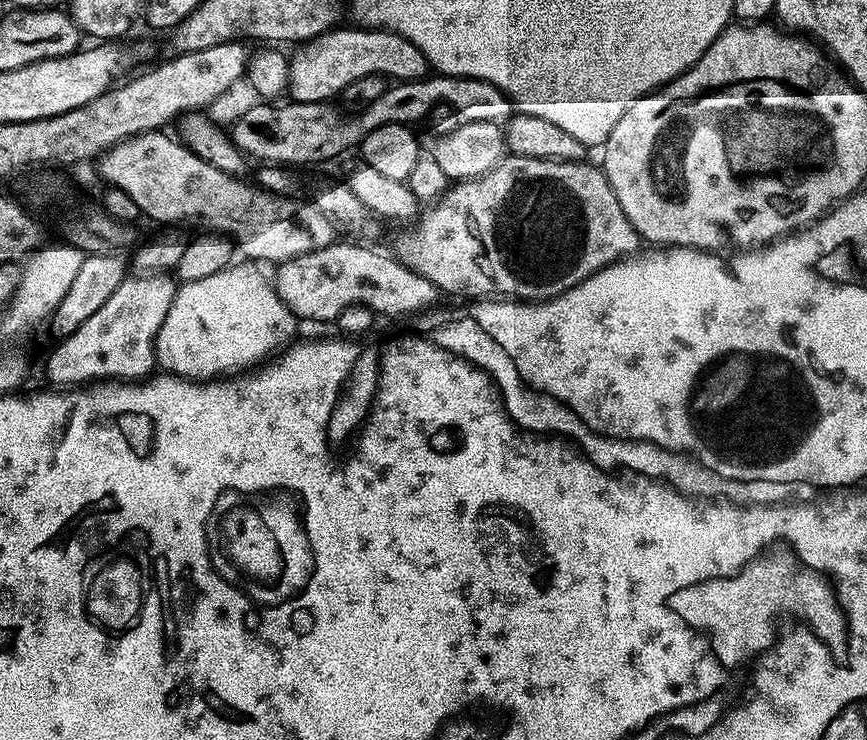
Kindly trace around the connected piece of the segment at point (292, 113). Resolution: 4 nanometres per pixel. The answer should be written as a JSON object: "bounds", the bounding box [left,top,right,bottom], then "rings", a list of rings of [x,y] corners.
{"bounds":[230,74,514,166],"rings":[[[439,74],[429,75],[427,78],[423,80],[405,80],[403,82],[393,83],[386,90],[384,94],[380,98],[376,98],[376,100],[367,103],[364,107],[361,107],[362,110],[357,116],[343,116],[342,113],[339,112],[338,109],[332,108],[336,106],[329,106],[327,103],[322,104],[298,104],[295,102],[287,102],[288,104],[281,103],[279,106],[273,106],[268,102],[256,102],[256,105],[253,108],[248,108],[244,113],[241,114],[240,117],[236,120],[236,125],[233,128],[230,128],[230,135],[232,141],[241,148],[244,152],[245,156],[251,158],[253,161],[256,160],[264,160],[260,162],[267,162],[272,166],[293,166],[292,164],[320,164],[323,160],[332,160],[335,156],[340,156],[343,152],[348,152],[352,147],[359,145],[361,141],[363,141],[365,136],[369,136],[371,132],[374,130],[378,130],[382,126],[390,126],[391,124],[402,124],[405,126],[416,126],[416,123],[419,120],[427,121],[429,117],[433,115],[437,110],[440,109],[448,109],[456,113],[457,116],[463,118],[465,121],[473,120],[474,122],[494,122],[498,125],[503,125],[514,115],[514,105],[512,99],[508,97],[502,90],[498,90],[498,86],[494,86],[490,82],[482,82],[481,80],[475,80],[474,78],[466,78],[465,76],[441,76]]]}

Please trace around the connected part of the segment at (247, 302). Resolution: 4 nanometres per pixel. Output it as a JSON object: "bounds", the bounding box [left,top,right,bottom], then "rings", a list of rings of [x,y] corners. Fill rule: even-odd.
{"bounds":[156,263,297,382],"rings":[[[233,263],[231,268],[218,274],[210,274],[210,278],[179,285],[174,302],[164,319],[164,325],[156,336],[156,359],[165,373],[197,382],[224,378],[229,374],[244,374],[255,369],[261,362],[267,361],[271,352],[279,353],[297,339],[297,317],[280,301],[273,281],[269,277],[267,280],[256,269],[259,267],[255,263],[243,263]]]}

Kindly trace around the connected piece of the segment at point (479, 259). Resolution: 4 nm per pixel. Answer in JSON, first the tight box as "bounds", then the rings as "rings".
{"bounds":[394,155,642,302],"rings":[[[509,155],[489,176],[456,182],[419,217],[413,232],[396,244],[394,255],[422,274],[441,293],[472,298],[515,298],[543,302],[577,288],[596,272],[631,257],[642,241],[626,218],[607,176],[589,162],[539,160]]]}

